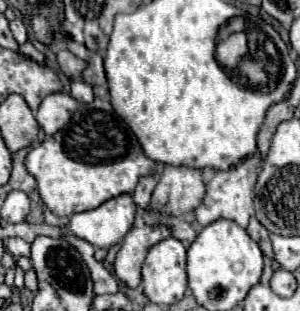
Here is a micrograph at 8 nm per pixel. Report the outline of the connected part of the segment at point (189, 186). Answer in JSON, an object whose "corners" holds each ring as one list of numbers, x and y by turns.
{"corners":[[166,167,152,193,148,211,186,217,204,199,202,171,188,167]]}

